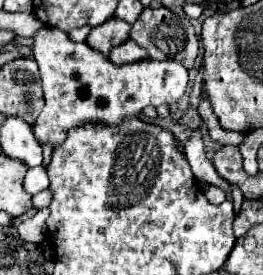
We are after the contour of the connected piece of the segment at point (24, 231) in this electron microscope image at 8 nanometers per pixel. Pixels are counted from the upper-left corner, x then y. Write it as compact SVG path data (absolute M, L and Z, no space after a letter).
M39 210L37 214L33 214L31 218L27 218L25 222L21 222L17 226L19 230L19 236L23 242L31 242L31 244L41 244L43 242L43 234L47 232L47 226L45 226L45 220L49 216L49 210Z

